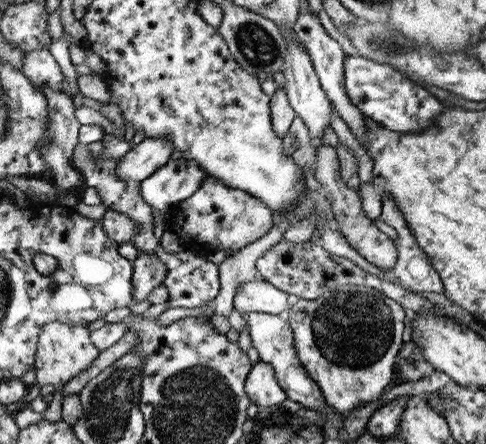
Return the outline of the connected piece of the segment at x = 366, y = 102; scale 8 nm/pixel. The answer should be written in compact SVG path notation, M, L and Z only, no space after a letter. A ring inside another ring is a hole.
M348 55L344 63L345 89L352 104L376 123L396 133L420 132L433 126L445 105L423 86L407 78L396 67L360 55Z

